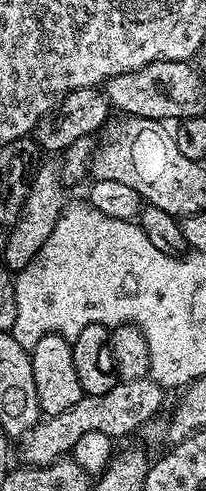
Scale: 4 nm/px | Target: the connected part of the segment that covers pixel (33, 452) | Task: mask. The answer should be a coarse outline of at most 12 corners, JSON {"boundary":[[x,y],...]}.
{"boundary":[[150,376],[84,395],[18,442],[22,464],[52,465],[81,435],[112,439],[159,413]]}

